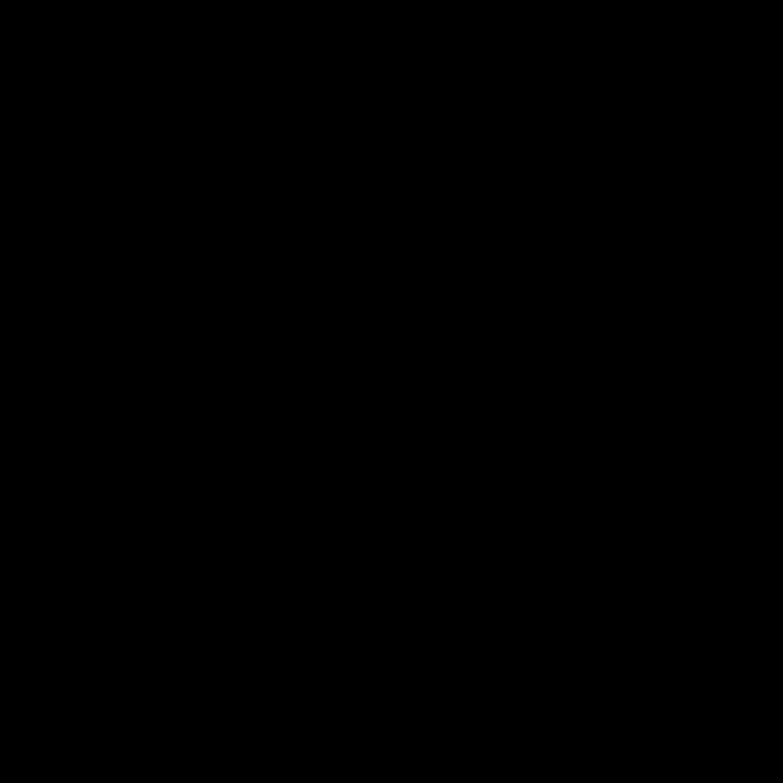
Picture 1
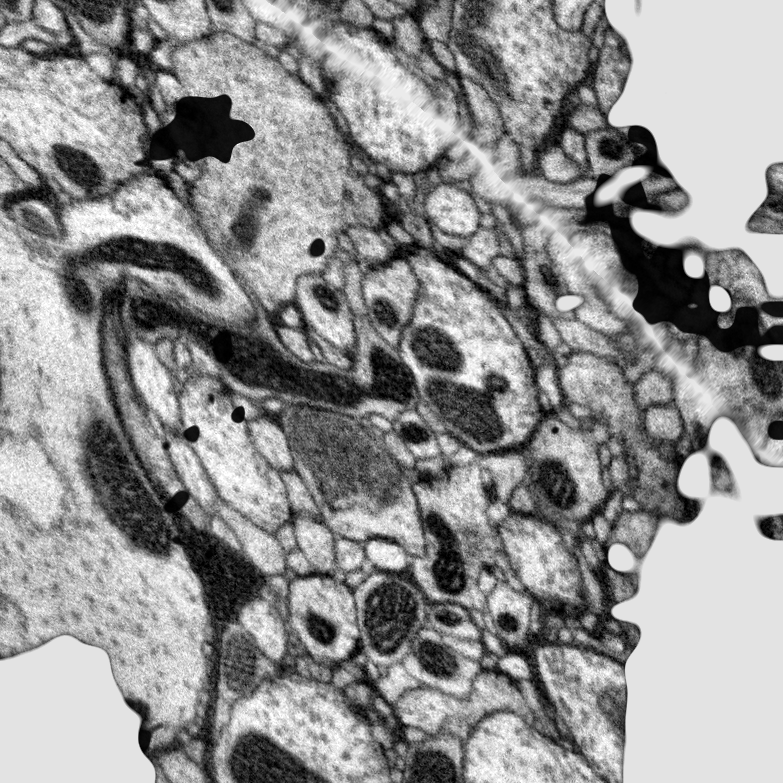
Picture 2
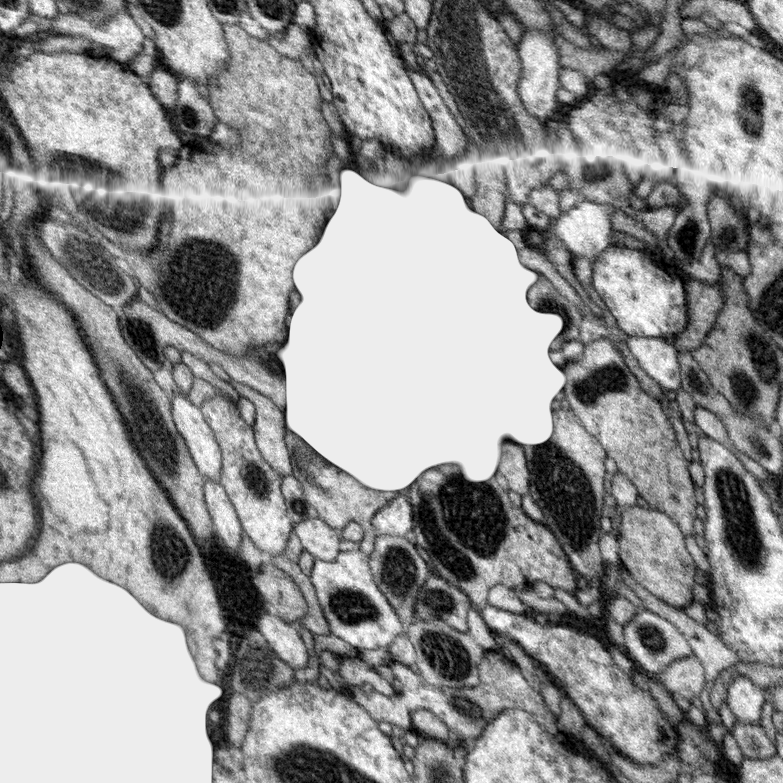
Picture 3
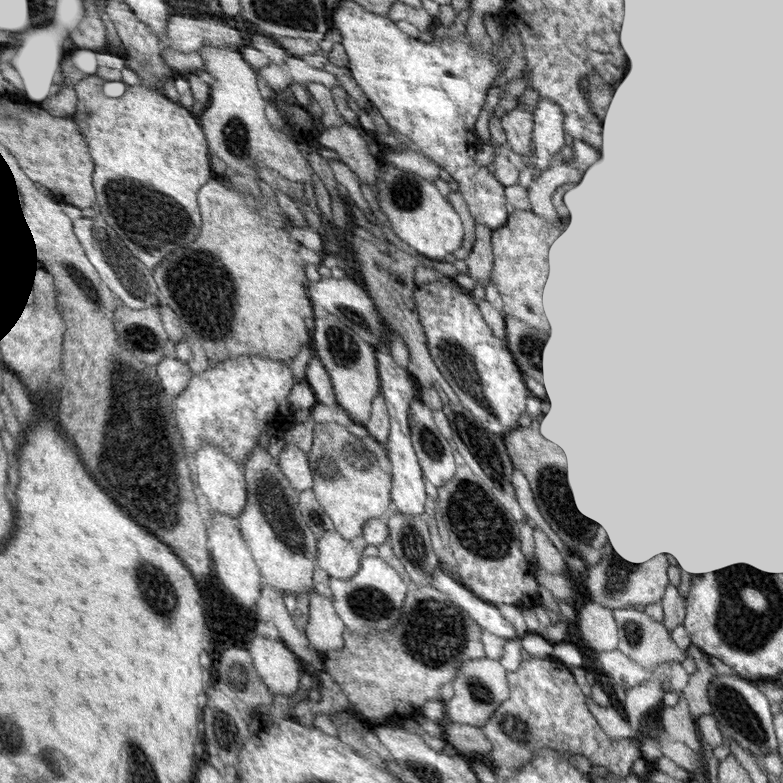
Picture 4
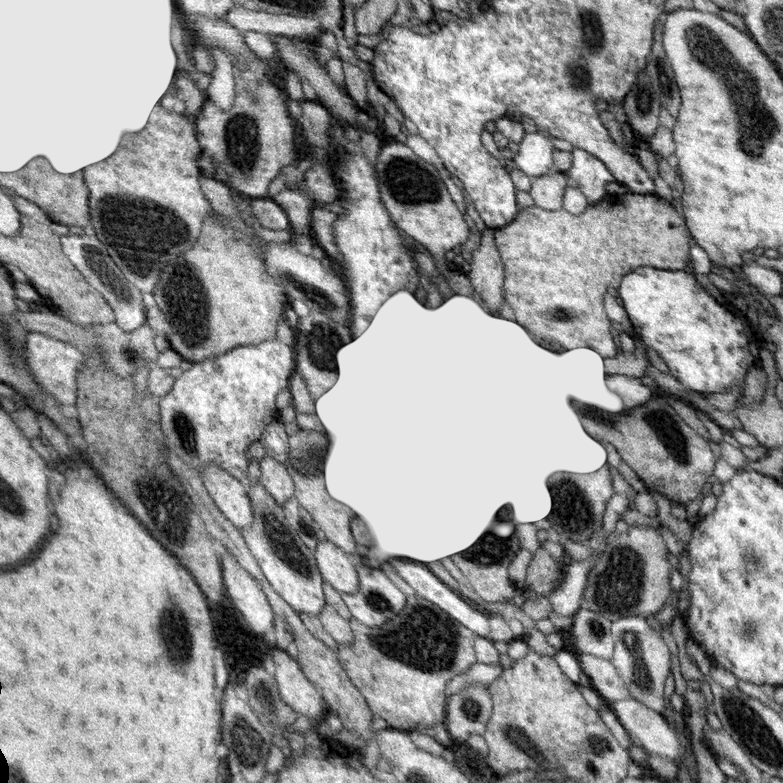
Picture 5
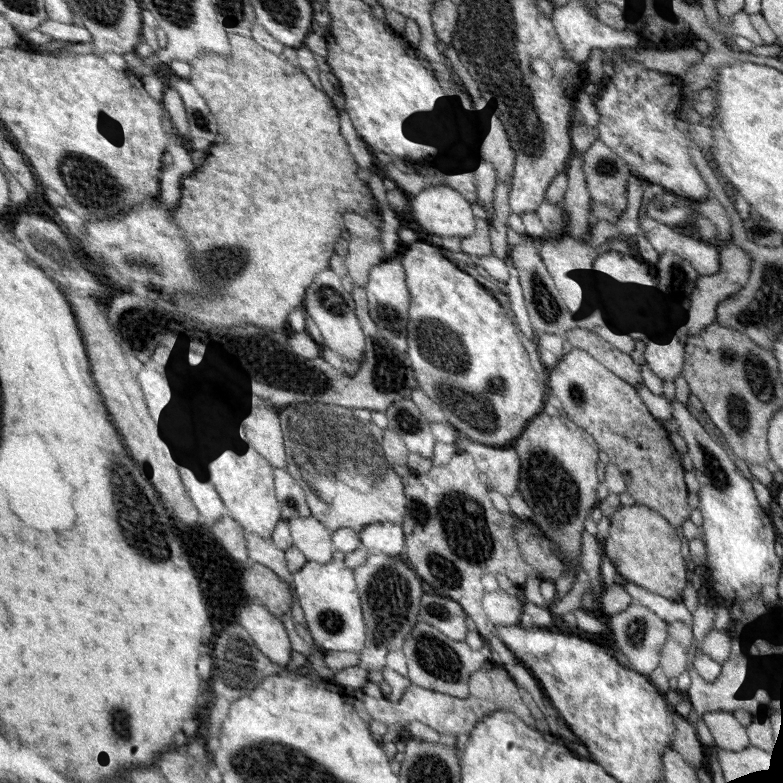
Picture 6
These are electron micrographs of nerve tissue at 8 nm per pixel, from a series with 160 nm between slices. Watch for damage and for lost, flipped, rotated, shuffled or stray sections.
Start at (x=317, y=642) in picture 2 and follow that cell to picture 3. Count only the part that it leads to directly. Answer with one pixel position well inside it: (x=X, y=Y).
(x=358, y=612)

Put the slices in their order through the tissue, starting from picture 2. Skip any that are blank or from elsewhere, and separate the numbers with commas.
2, 6, 3, 4, 5

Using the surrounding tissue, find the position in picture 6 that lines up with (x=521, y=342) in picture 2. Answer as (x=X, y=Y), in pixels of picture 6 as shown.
(x=512, y=337)

